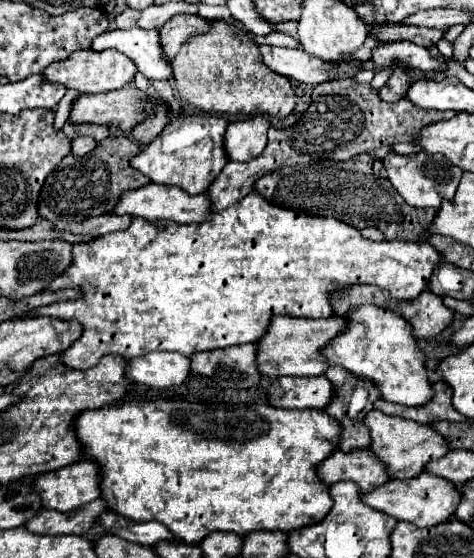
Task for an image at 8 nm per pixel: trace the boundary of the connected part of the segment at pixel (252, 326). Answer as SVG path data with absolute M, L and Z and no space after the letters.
M255 191L221 213L211 213L203 223L149 223L133 217L125 231L103 235L87 243L75 243L71 255L71 269L51 281L47 291L77 289L81 297L25 313L27 317L51 315L53 319L79 321L83 327L81 337L61 353L61 361L69 369L91 369L103 355L131 359L151 351L177 351L189 357L197 351L255 343L263 337L271 315L329 317L333 307L327 295L343 285L379 285L387 289L393 299L407 301L425 289L433 267L441 261L441 255L429 243L367 241L355 227L343 221L281 209L267 203Z

